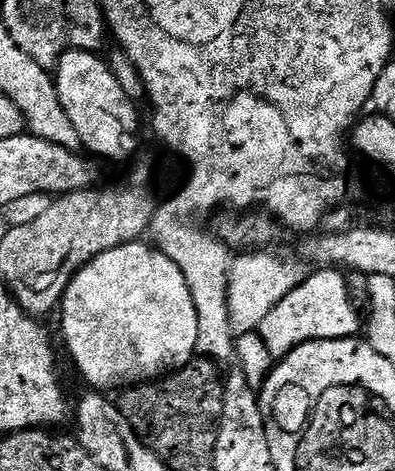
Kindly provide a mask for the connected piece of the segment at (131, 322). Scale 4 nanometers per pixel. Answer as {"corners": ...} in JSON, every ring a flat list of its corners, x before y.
{"corners":[[145,242,136,244,124,244,115,250,107,250,99,254,90,264,84,264,79,271,74,274,73,280,67,286,64,296,61,297,59,313,61,312,61,332,65,335,65,344,69,347,69,356,73,359,75,367,81,371,83,379,89,383,88,387,93,390,100,390,102,393,112,393,112,388,124,390,133,387,134,384,143,384,150,380,160,380,163,376,168,376,170,372,178,372,183,366,187,366,189,361,194,359,197,351,197,339,199,338,199,318,195,314,195,302,191,298,191,290,187,286,187,278,167,258,162,252]]}

